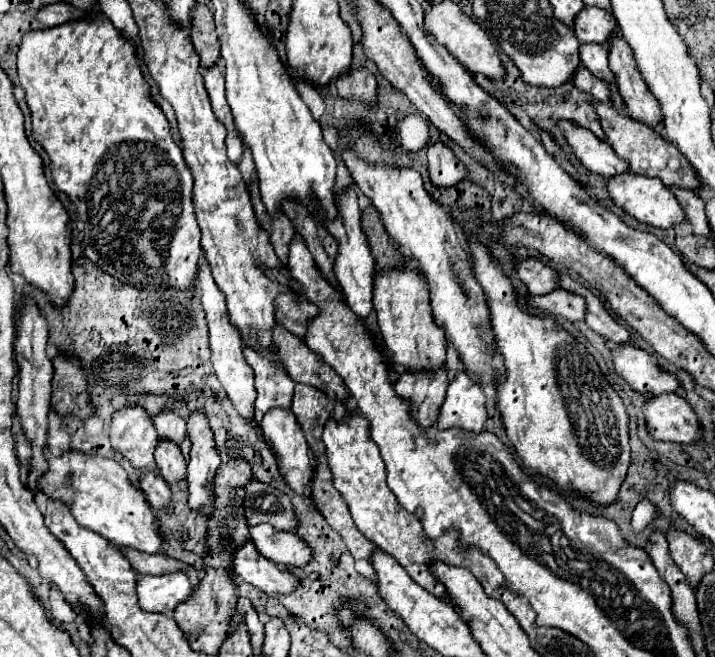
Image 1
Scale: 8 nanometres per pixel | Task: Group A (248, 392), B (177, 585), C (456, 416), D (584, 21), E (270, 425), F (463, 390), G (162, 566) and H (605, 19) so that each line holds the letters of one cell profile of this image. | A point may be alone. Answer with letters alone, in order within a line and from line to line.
A
B
C F
D H
E
G

